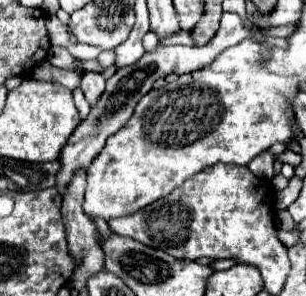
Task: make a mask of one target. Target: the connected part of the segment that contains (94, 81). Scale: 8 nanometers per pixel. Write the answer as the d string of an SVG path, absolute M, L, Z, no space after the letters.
M83 72L81 76L81 88L85 92L85 98L89 104L95 104L99 94L105 90L105 78L101 72Z

